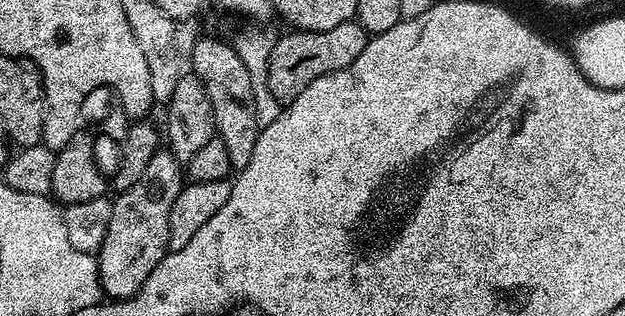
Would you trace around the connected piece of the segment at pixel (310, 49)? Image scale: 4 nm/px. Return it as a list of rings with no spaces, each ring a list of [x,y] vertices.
[[[357,20],[342,22],[337,24],[337,28],[328,30],[295,30],[287,33],[291,34],[274,39],[267,69],[267,87],[280,104],[297,100],[297,96],[301,96],[301,92],[305,92],[313,80],[321,80],[321,76],[349,68],[349,64],[353,64],[353,60],[365,52],[369,41],[366,28]]]

